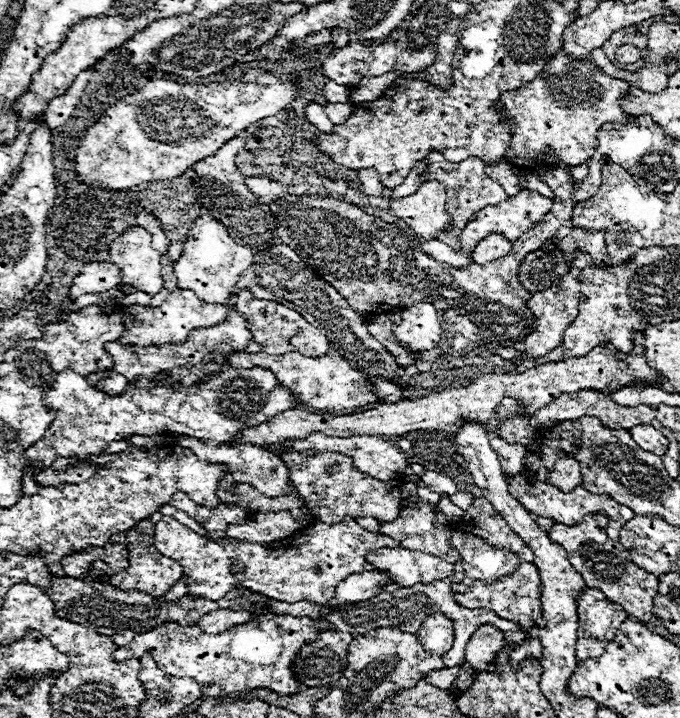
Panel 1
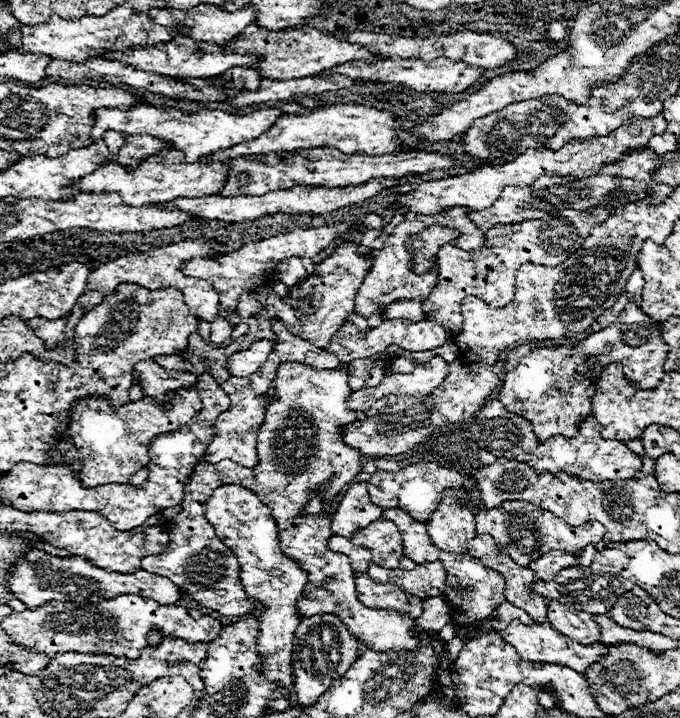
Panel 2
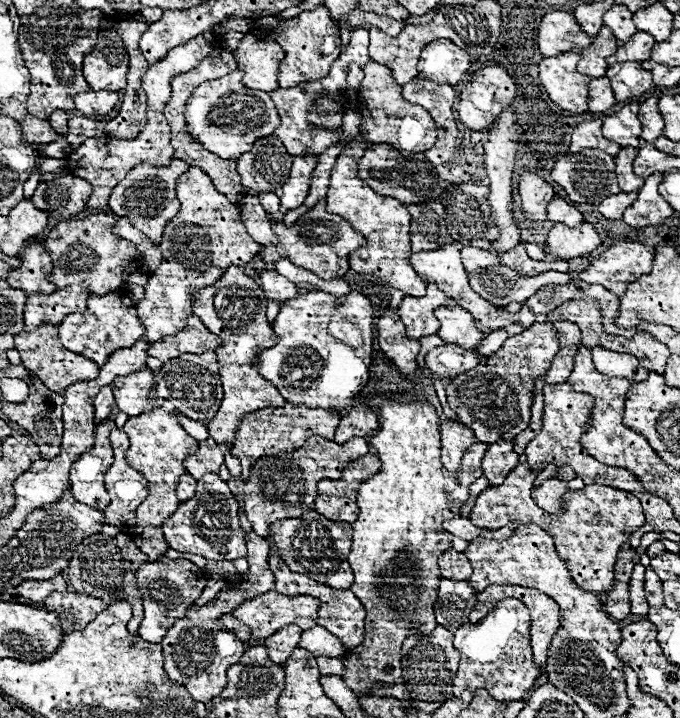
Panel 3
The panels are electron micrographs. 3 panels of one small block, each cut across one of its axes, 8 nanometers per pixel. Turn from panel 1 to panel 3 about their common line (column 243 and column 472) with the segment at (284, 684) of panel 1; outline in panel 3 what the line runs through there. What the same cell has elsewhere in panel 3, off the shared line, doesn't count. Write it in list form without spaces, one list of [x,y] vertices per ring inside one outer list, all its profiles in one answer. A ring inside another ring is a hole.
[[[516,598],[500,600],[480,622],[460,626],[454,632],[454,648],[460,652],[460,664],[452,680],[454,696],[460,696],[464,690],[476,692],[484,688],[498,702],[522,700],[540,676],[530,648],[530,612]]]

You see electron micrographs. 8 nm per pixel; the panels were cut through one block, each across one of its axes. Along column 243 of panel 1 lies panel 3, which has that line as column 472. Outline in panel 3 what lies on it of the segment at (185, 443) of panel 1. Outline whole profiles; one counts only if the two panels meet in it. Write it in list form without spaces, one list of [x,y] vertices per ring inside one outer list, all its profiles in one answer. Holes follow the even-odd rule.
[[[378,396],[378,412],[380,412],[380,426],[370,436],[370,446],[376,448],[378,458],[382,460],[380,472],[370,476],[360,484],[358,490],[358,506],[360,514],[358,520],[352,524],[352,550],[348,562],[354,570],[354,584],[352,592],[366,608],[366,626],[364,626],[364,642],[354,650],[346,652],[344,658],[344,682],[358,694],[368,694],[372,682],[380,684],[396,684],[402,674],[400,666],[400,646],[406,636],[414,634],[428,634],[436,628],[434,618],[434,602],[438,592],[440,568],[436,564],[438,556],[450,548],[452,536],[442,528],[444,520],[458,516],[460,506],[468,500],[470,484],[482,476],[482,456],[486,454],[488,444],[477,442],[472,444],[462,458],[460,472],[448,472],[440,464],[440,436],[438,436],[438,414],[432,404],[426,400],[412,400],[400,402],[388,396]]]

